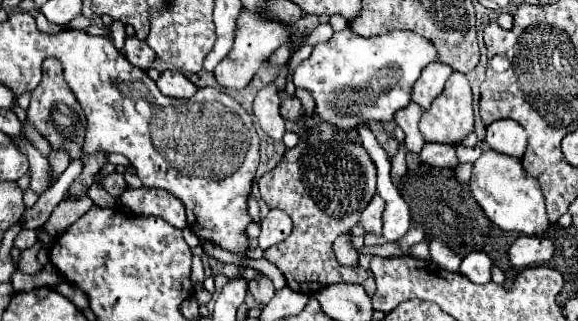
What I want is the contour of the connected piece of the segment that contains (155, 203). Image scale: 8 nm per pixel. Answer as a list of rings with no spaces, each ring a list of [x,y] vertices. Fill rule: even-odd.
[[[147,187],[127,189],[123,193],[123,205],[129,207],[137,215],[161,217],[161,219],[165,219],[167,223],[171,223],[173,227],[179,227],[179,229],[187,227],[185,209],[181,207],[181,201],[173,195],[169,195],[167,191],[147,189]]]

